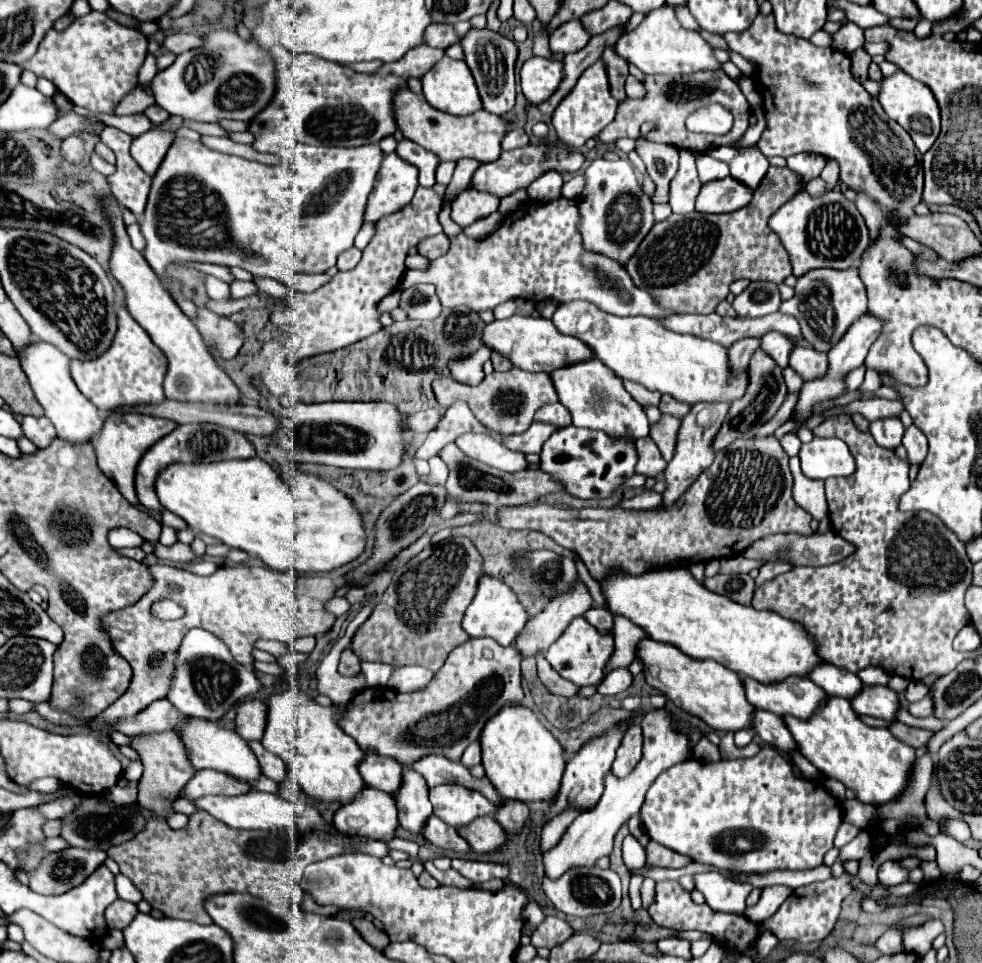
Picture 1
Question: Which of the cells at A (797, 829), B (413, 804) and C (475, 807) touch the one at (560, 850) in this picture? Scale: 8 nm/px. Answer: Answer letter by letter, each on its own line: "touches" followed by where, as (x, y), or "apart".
A: touches (657, 777)
B: apart
C: apart

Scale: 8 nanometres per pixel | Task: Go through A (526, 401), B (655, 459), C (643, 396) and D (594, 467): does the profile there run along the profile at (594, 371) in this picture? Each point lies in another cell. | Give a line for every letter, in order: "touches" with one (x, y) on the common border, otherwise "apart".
A: touches (553, 386)
B: touches (642, 437)
C: touches (630, 394)
D: touches (605, 432)

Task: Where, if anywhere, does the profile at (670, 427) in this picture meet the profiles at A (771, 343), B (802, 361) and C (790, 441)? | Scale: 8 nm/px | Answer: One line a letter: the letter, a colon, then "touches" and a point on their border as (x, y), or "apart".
A: apart
B: apart
C: apart

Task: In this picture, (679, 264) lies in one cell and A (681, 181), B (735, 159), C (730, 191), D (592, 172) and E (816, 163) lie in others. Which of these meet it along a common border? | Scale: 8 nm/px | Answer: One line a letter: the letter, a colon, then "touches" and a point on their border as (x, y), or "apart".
A: touches (683, 213)
B: touches (762, 178)
C: touches (725, 212)
D: touches (639, 243)
E: touches (796, 173)

